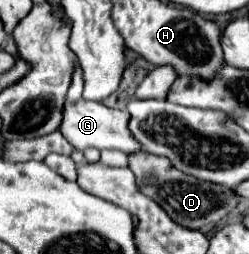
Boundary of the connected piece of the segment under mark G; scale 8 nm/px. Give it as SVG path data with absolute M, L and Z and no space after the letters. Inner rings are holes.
M79 100L77 104L67 104L63 112L63 124L59 132L77 148L97 148L97 150L121 150L125 154L135 154L141 152L143 146L135 140L135 136L129 130L129 112L123 110L113 110L103 106L101 102L89 102L89 100Z

